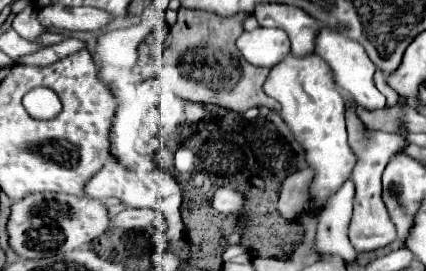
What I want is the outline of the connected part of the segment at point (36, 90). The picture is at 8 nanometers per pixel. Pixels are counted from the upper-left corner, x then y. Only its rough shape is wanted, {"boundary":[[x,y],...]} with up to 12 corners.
{"boundary":[[33,87],[23,107],[35,119],[61,113],[61,99],[49,87]]}

